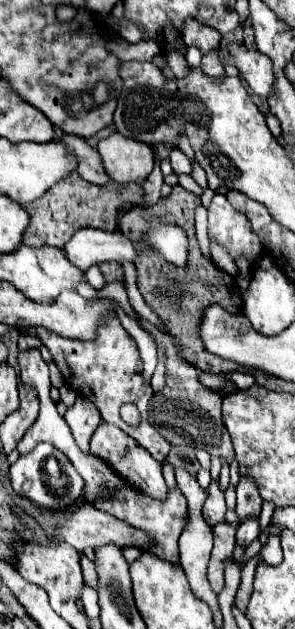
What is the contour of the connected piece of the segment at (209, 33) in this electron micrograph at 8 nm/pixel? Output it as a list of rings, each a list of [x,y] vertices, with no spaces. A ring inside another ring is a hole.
[[[189,18],[185,22],[185,28],[183,28],[183,40],[187,46],[197,46],[201,50],[201,54],[207,54],[207,52],[219,48],[221,34],[209,26]]]

